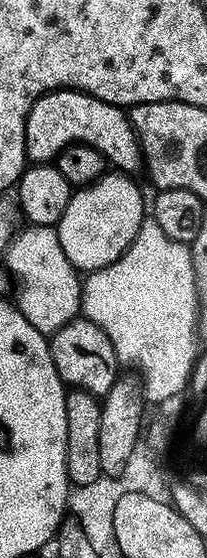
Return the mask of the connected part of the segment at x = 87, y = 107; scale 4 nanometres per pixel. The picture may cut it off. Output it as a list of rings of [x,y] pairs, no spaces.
[[[59,88],[55,92],[47,92],[29,110],[29,118],[25,122],[25,150],[31,164],[50,164],[61,152],[74,144],[93,146],[93,150],[101,150],[105,154],[108,165],[112,169],[128,174],[144,167],[143,150],[139,145],[137,134],[131,125],[131,117],[116,104],[101,102],[101,98],[93,98],[84,92],[74,92],[72,88]]]

